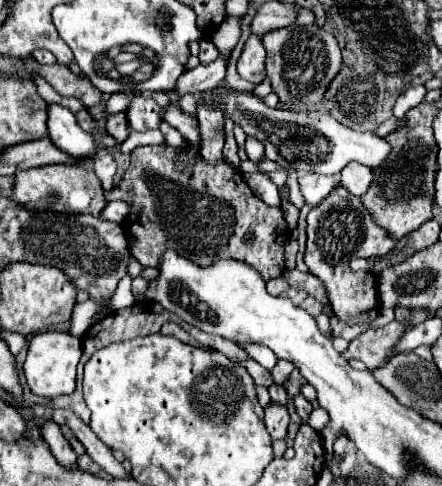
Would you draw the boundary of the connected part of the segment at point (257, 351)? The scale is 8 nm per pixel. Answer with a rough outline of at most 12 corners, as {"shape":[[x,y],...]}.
{"shape":[[244,344],[252,360],[272,370],[278,362],[274,352],[258,346]]}

